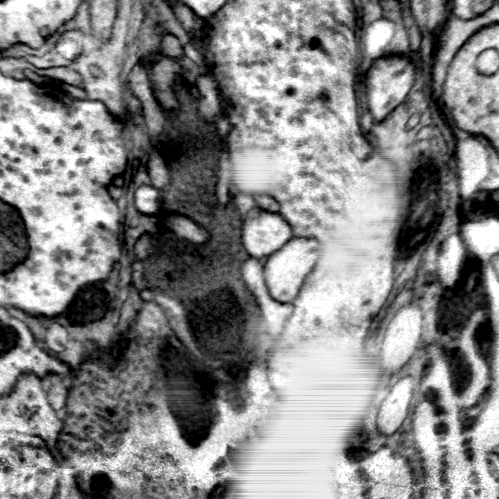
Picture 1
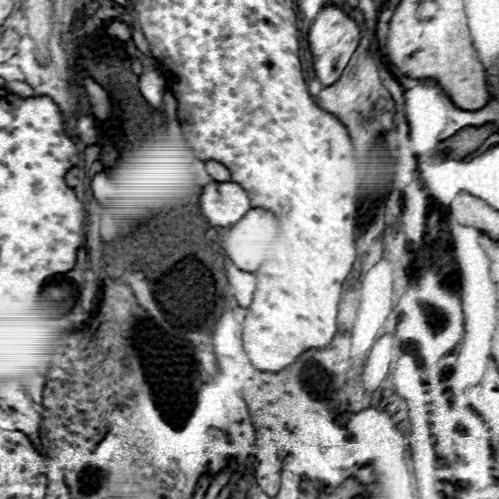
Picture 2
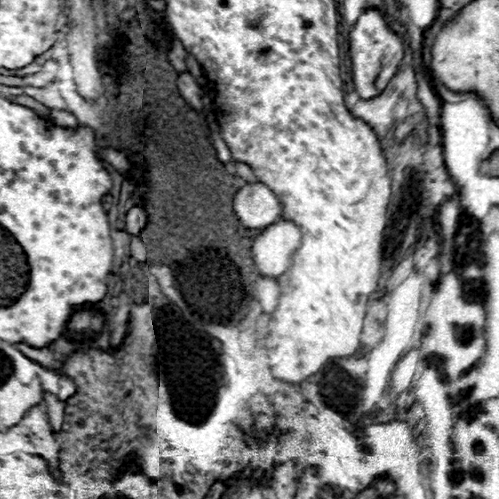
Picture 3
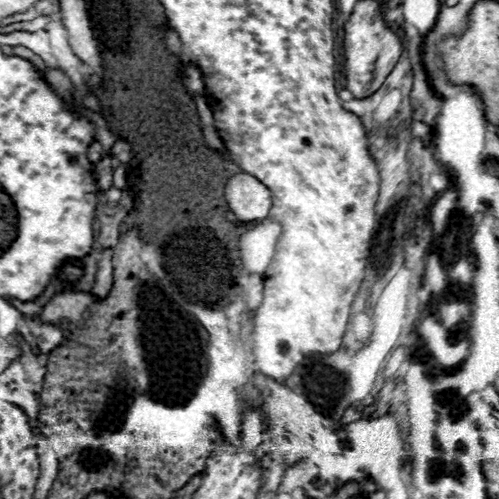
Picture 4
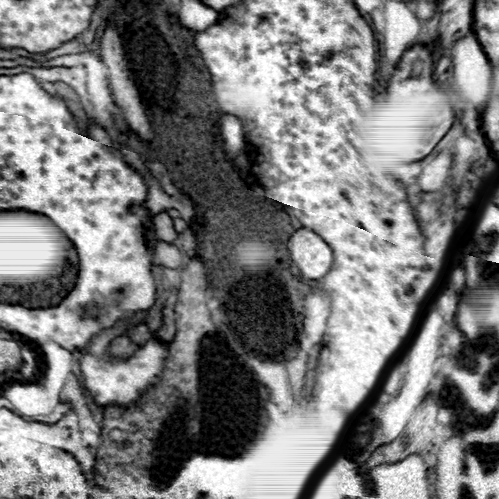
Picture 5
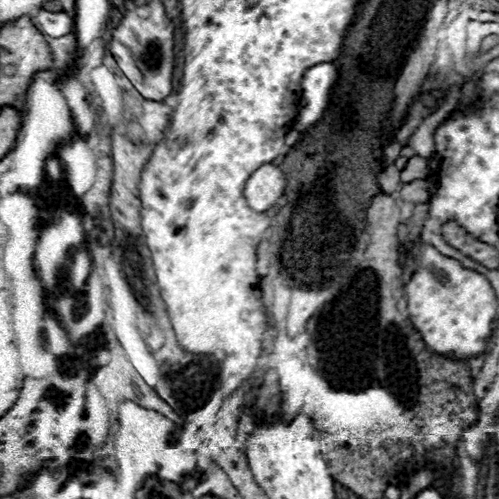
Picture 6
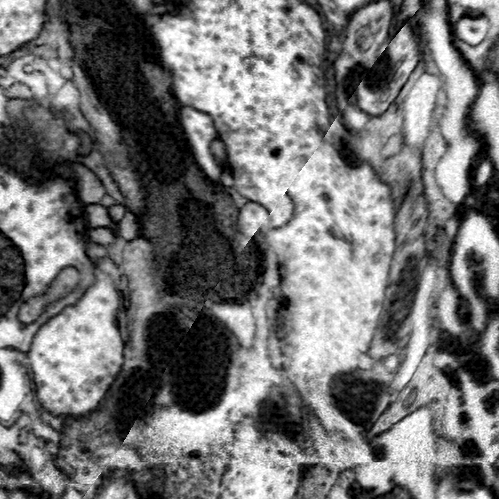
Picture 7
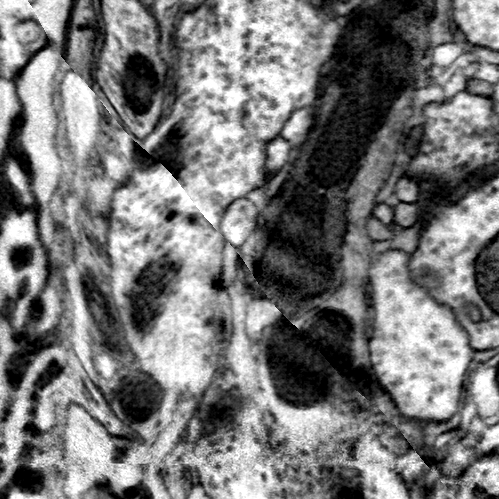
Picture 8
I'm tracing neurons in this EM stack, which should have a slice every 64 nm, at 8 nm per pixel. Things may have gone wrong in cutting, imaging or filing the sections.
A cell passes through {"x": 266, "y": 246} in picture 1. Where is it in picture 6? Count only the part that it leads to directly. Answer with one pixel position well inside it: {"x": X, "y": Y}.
{"x": 264, "y": 188}

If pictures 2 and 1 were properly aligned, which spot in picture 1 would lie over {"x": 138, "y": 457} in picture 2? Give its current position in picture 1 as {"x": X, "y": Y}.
{"x": 152, "y": 473}

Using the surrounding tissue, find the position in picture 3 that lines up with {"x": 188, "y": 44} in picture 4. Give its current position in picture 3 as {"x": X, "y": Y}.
{"x": 193, "y": 54}

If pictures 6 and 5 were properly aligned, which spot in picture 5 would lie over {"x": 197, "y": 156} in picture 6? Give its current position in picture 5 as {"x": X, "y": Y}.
{"x": 357, "y": 216}

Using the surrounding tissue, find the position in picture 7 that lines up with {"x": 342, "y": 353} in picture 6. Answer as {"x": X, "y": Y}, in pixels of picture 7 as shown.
{"x": 202, "y": 375}

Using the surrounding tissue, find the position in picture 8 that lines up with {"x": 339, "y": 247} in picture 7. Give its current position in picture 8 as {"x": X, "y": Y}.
{"x": 159, "y": 249}

